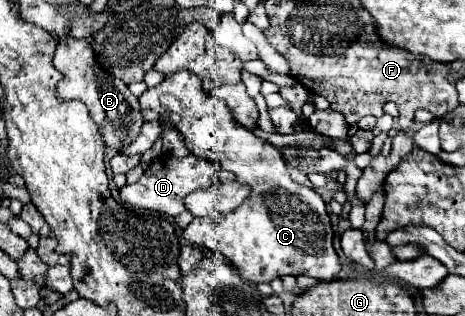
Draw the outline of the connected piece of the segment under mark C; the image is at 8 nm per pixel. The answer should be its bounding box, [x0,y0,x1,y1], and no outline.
[140,70,340,282]

